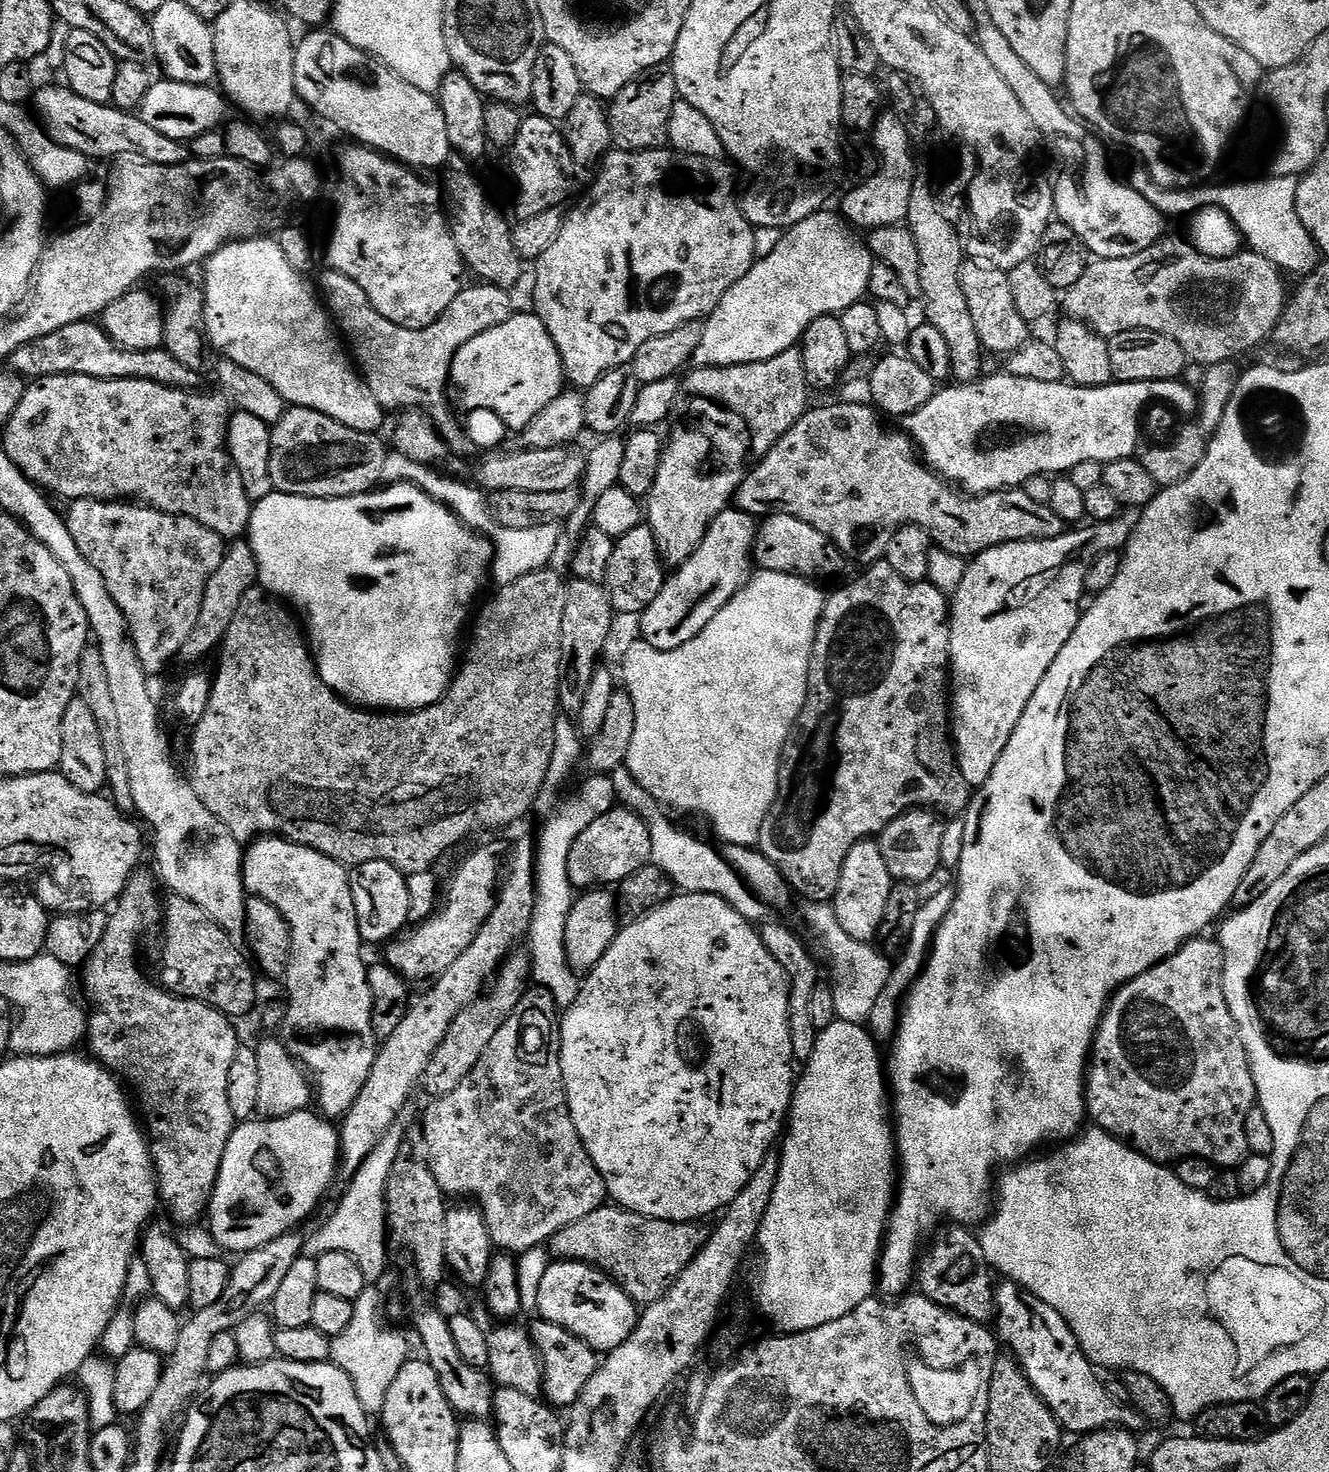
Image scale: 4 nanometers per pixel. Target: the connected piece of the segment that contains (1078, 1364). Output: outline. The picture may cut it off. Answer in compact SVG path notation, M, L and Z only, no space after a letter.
M1017 1284L1001 1285L996 1288L994 1335L1003 1347L1005 1344L1012 1351L1011 1359L1024 1371L1030 1386L1054 1414L1061 1429L1079 1434L1101 1432L1104 1428L1136 1430L1142 1424L1140 1413L1135 1407L1110 1398L1105 1381L1096 1377L1097 1369L1086 1358L1062 1314Z

